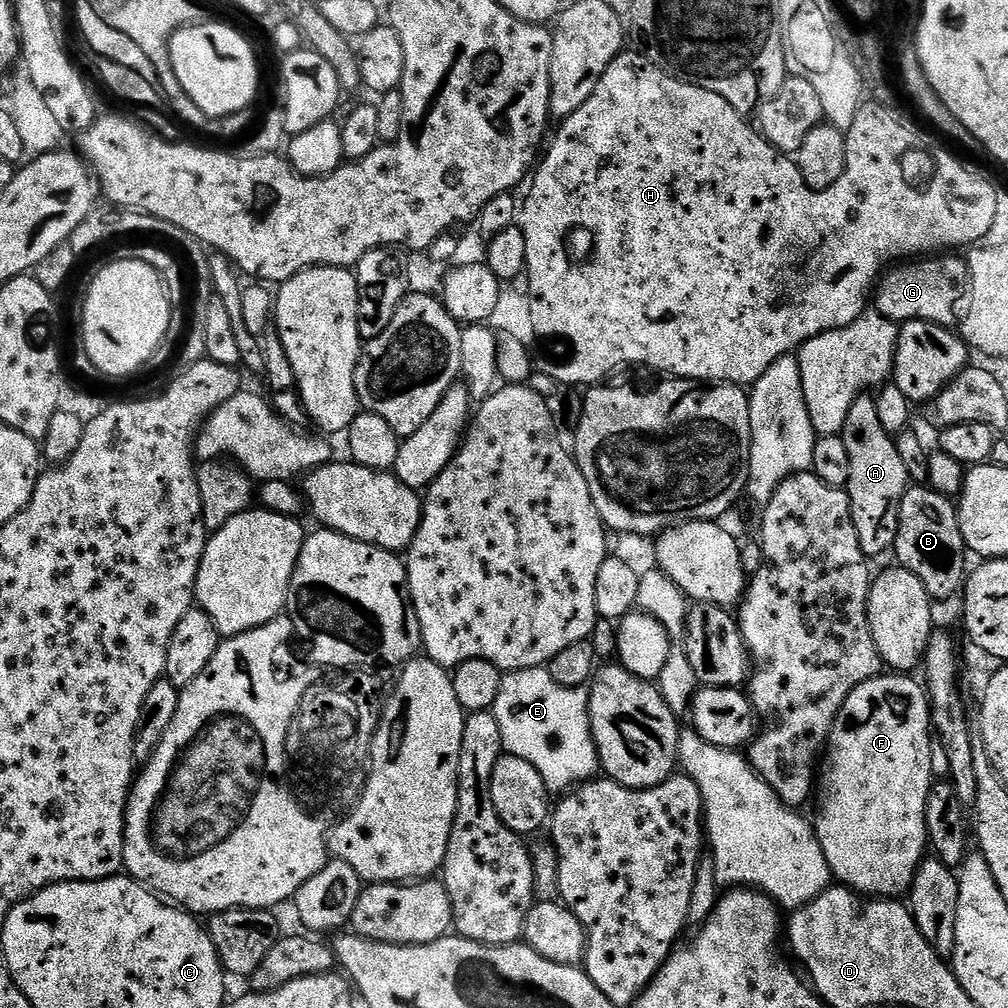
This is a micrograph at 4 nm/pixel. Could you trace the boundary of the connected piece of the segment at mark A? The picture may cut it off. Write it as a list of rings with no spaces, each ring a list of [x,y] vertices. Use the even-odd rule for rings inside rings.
[[[862,394],[850,406],[839,436],[846,442],[846,455],[850,458],[850,476],[846,491],[850,498],[854,530],[858,530],[858,542],[865,557],[880,556],[896,543],[896,527],[900,521],[900,503],[910,487],[906,465],[898,455],[893,433],[882,430],[882,418],[878,418],[878,408],[871,395]]]

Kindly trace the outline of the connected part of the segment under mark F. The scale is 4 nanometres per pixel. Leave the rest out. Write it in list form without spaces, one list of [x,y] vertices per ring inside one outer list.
[[[881,674],[874,677],[873,680],[862,682],[848,695],[838,718],[832,723],[826,751],[823,753],[822,763],[818,768],[818,779],[814,784],[814,805],[816,804],[814,827],[818,842],[822,846],[822,854],[826,854],[826,862],[830,866],[833,877],[841,885],[851,888],[853,892],[860,893],[864,898],[903,897],[903,892],[905,895],[911,889],[914,874],[920,868],[920,862],[925,859],[926,849],[929,847],[928,831],[926,830],[926,798],[934,783],[934,777],[932,777],[934,736],[930,731],[932,722],[925,685],[919,679],[916,681],[911,680],[912,678],[908,674]]]

